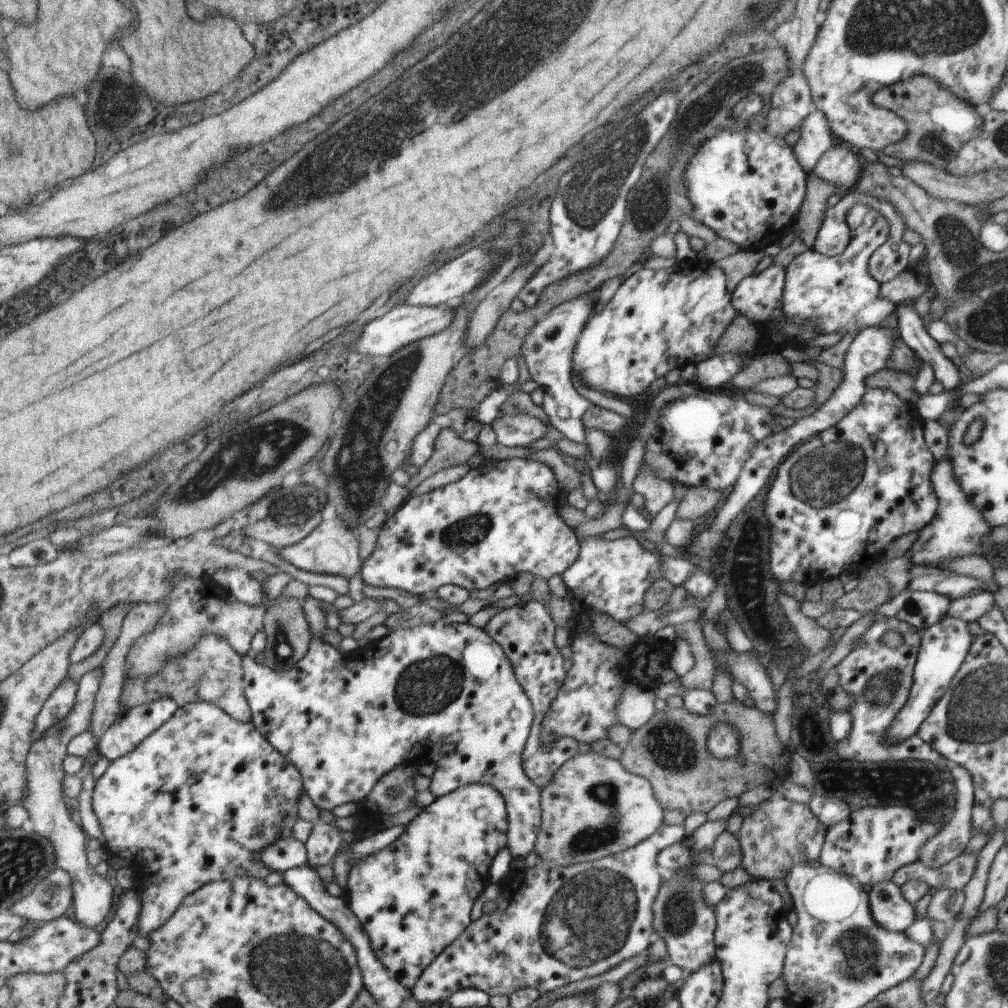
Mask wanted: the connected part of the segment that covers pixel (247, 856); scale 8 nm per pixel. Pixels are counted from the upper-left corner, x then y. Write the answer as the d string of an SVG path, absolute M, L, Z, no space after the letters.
M196 702L180 707L178 713L166 722L157 732L154 732L148 740L144 740L134 752L118 758L111 762L110 767L97 781L97 788L94 794L95 812L100 818L102 829L106 834L108 844L106 848L111 855L128 857L129 866L135 871L135 885L142 890L142 916L140 916L141 935L150 937L156 930L160 930L176 912L185 904L194 892L198 892L212 882L218 880L232 880L238 876L258 876L266 878L270 876L270 870L264 862L260 862L262 852L276 844L282 838L294 837L294 826L300 823L300 800L304 796L305 777L301 770L276 749L268 737L264 736L255 723L242 722L232 717L225 709L220 708L214 702Z

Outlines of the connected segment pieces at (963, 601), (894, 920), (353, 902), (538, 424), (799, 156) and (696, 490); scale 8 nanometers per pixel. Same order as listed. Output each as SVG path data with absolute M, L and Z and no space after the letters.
M976 592L976 594L968 594L966 597L951 601L947 616L962 618L964 622L977 622L980 616L989 612L994 606L995 600L991 592Z
M880 882L868 889L870 910L879 926L891 932L908 931L914 924L916 904L910 904L901 887L890 882Z
M464 784L436 798L406 825L400 838L384 850L364 856L351 870L347 901L366 930L378 959L408 990L416 987L430 964L469 927L472 904L490 884L488 870L494 856L508 844L508 829L508 806L502 794L490 784Z
M519 413L516 416L505 414L492 422L497 442L506 447L527 447L542 439L549 428L538 418L527 413Z
M820 108L812 110L801 127L802 136L794 146L794 154L798 164L811 172L820 161L820 158L835 145L837 139L833 137L826 116Z
M690 487L676 508L676 517L695 523L705 514L710 514L718 503L725 499L725 495L718 490L705 487Z

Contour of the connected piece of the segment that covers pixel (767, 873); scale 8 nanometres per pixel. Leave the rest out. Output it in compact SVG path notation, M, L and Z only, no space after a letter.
M776 792L745 818L739 839L744 857L741 865L755 880L784 879L798 862L819 862L828 830L809 805L787 800Z

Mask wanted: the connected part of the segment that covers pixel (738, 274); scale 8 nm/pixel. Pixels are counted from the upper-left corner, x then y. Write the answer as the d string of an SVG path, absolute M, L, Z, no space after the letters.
M740 250L733 256L726 256L726 258L714 263L720 270L724 270L724 274L726 274L728 294L732 294L732 290L736 290L736 286L744 278L753 274L757 265L765 256L764 251L746 252L745 250Z

